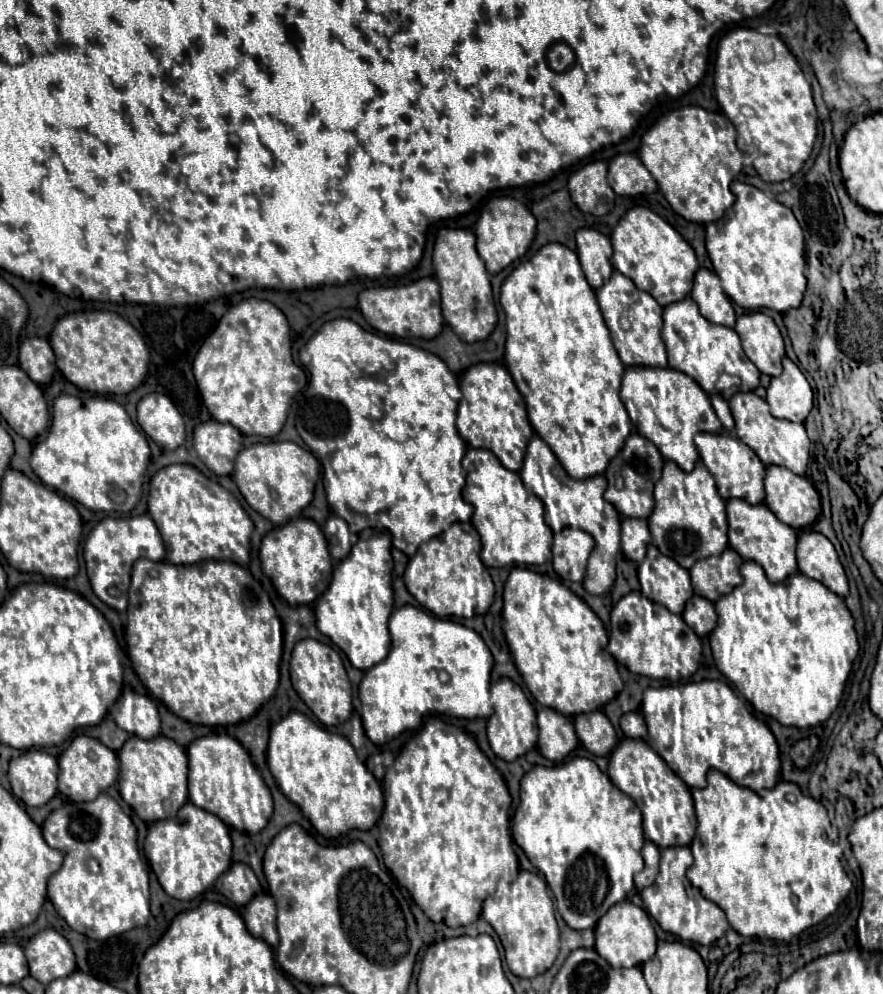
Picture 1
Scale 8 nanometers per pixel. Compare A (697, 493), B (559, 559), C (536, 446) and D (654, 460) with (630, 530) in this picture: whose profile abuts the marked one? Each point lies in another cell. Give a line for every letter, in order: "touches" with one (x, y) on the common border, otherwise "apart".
A: touches (649, 530)
B: apart
C: touches (619, 534)
D: touches (635, 516)

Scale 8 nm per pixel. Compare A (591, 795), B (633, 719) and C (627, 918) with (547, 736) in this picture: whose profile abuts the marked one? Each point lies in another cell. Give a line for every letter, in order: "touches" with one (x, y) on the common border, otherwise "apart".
A: touches (560, 761)
B: apart
C: apart

